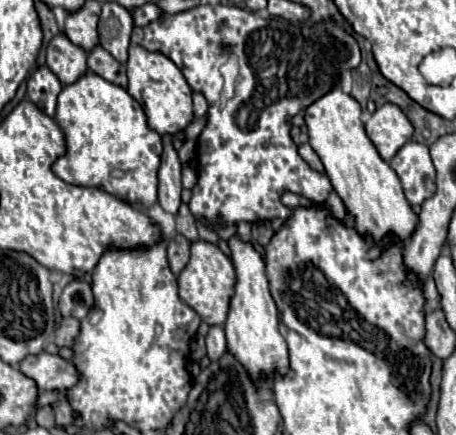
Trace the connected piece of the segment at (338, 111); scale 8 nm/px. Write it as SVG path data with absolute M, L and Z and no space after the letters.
M336 84L328 94L304 108L308 142L320 156L326 176L336 194L342 198L346 210L354 214L356 230L360 234L368 234L378 242L388 232L394 232L400 240L408 240L410 230L418 224L418 218L404 198L396 172L380 158L378 150L366 136L360 114L360 104L350 94L344 94Z

